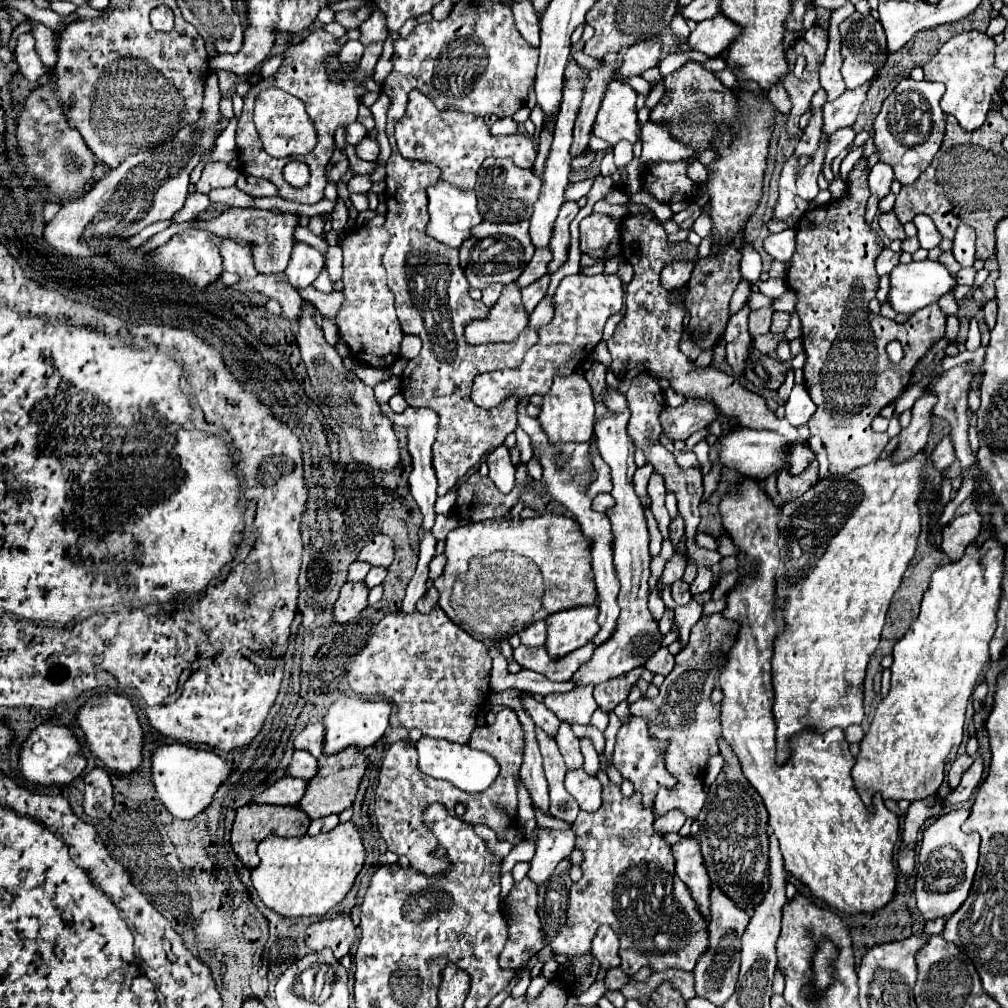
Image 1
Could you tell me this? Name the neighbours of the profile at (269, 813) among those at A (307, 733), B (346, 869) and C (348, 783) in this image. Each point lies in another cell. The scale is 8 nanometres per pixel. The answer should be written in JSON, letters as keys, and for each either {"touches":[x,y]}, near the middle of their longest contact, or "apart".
{"A":"apart","B":{"touches":[270,836]},"C":{"touches":[304,811]}}

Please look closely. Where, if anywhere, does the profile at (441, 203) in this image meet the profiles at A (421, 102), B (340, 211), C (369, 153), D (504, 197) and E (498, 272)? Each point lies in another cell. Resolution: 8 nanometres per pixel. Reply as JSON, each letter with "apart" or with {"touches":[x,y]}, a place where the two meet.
{"A":{"touches":[455,185]},"B":"apart","C":"apart","D":{"touches":[477,205]},"E":{"touches":[471,233]}}

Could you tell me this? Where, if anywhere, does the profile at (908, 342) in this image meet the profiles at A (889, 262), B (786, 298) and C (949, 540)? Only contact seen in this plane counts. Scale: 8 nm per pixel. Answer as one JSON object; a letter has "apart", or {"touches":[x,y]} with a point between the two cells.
{"A":{"touches":[874,261]},"B":{"touches":[796,295]},"C":"apart"}

